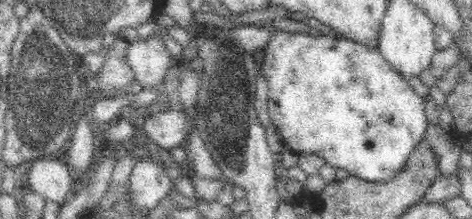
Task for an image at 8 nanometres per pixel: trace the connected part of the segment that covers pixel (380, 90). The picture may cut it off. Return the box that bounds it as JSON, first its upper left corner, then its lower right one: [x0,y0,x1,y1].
[259,31,429,183]

